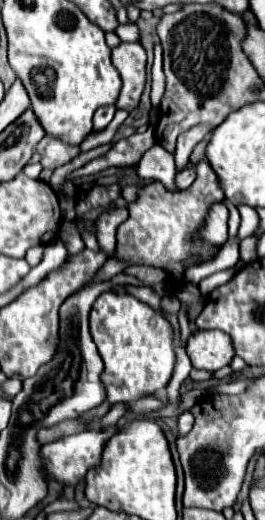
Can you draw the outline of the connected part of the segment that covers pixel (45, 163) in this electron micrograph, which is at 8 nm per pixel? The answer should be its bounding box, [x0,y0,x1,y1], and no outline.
[37,136,81,170]

